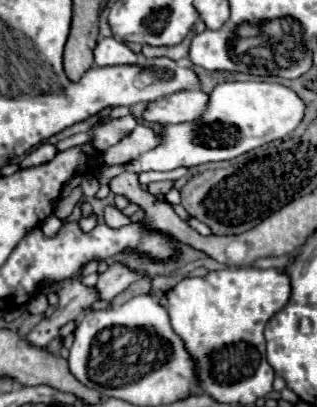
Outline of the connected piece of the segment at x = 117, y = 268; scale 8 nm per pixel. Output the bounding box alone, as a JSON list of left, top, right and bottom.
[95,262,143,300]

